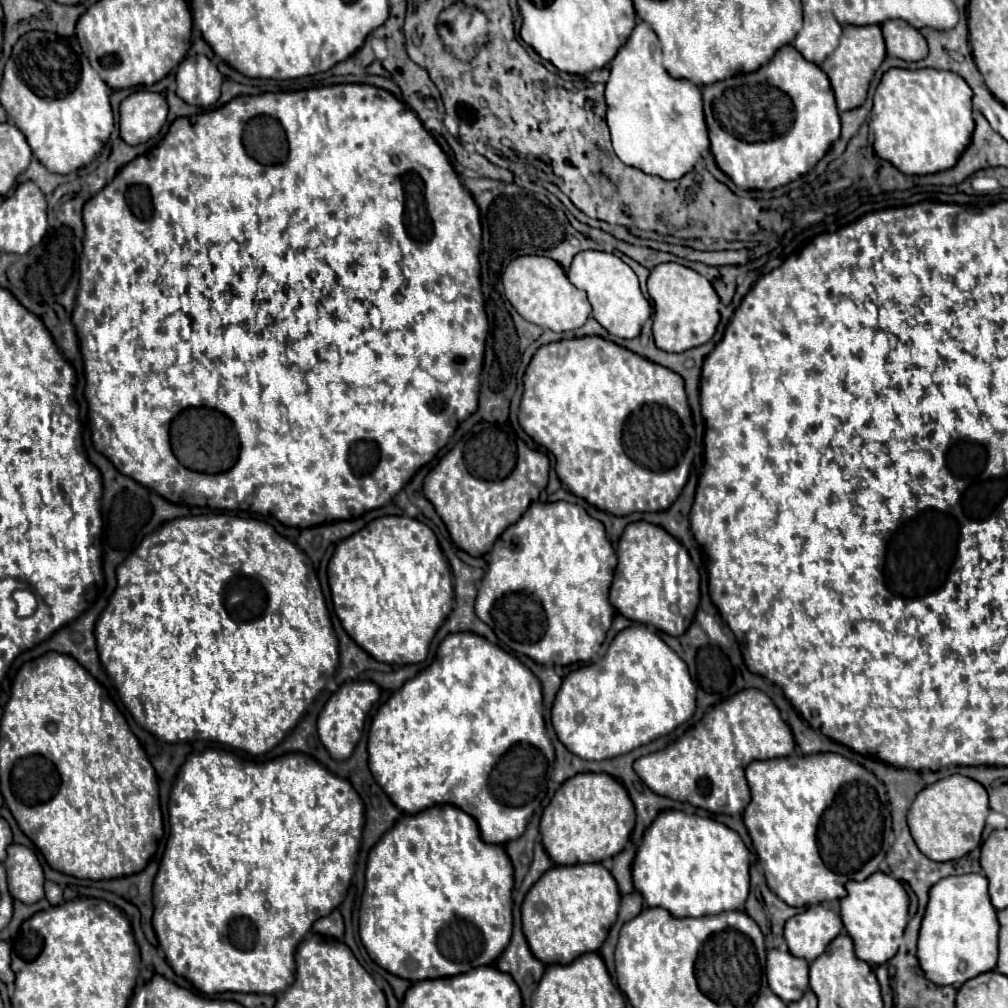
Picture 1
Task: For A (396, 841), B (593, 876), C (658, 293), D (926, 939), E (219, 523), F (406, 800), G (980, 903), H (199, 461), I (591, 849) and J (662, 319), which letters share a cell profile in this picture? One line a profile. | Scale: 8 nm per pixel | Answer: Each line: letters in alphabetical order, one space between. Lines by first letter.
A
B
C J
D G
E
F
H
I

